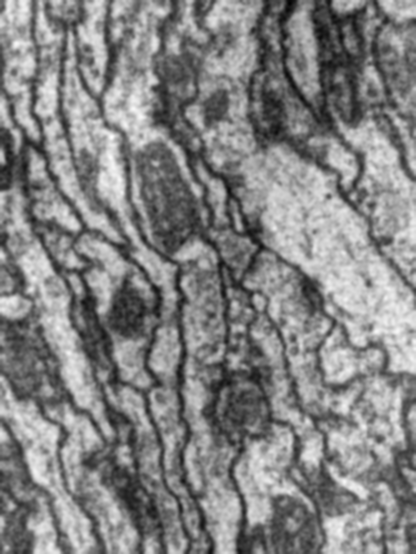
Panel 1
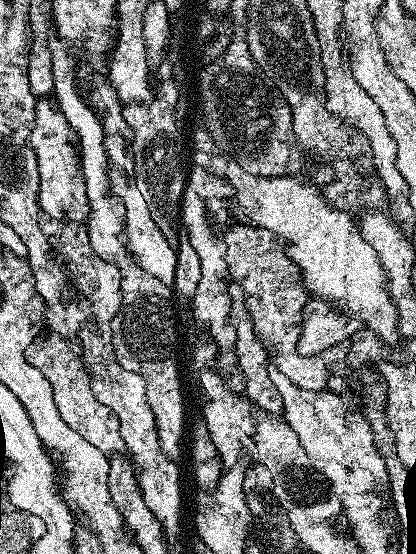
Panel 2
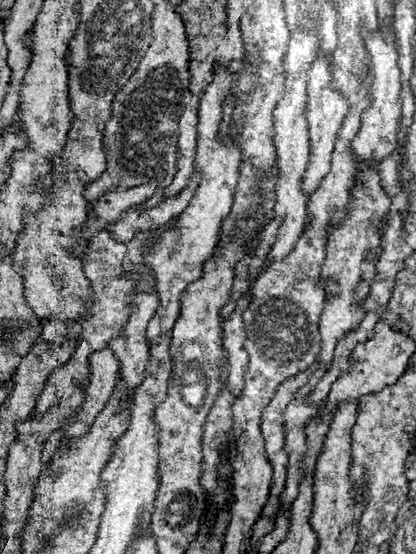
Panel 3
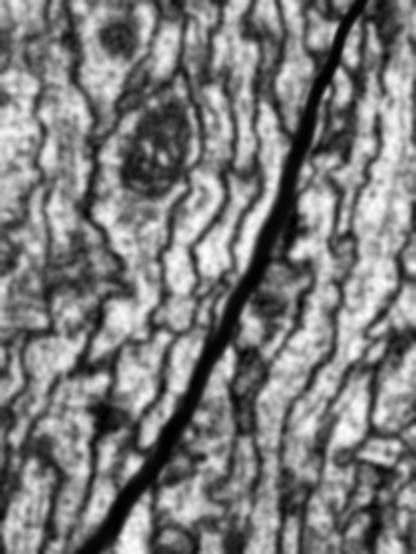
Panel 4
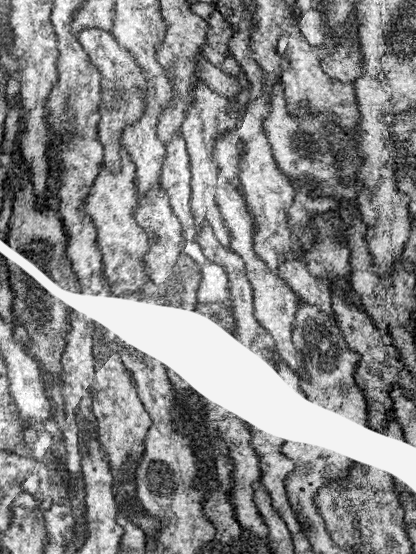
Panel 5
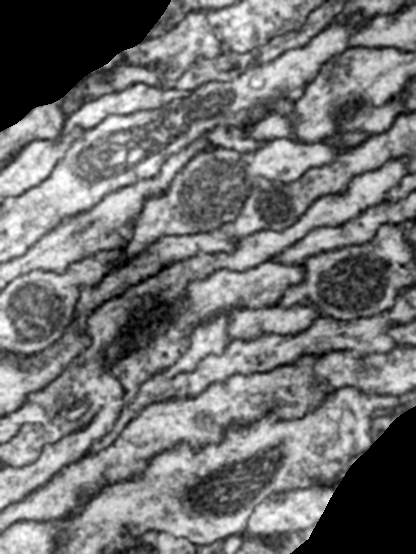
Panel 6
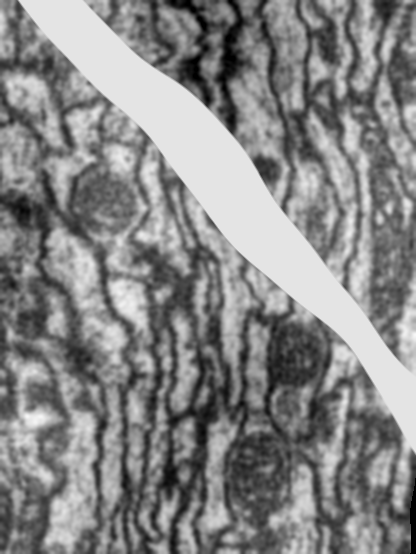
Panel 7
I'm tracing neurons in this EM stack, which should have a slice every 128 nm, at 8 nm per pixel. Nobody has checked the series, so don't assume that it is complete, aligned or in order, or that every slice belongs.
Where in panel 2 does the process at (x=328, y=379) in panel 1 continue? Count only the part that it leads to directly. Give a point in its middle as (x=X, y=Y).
(x=324, y=329)

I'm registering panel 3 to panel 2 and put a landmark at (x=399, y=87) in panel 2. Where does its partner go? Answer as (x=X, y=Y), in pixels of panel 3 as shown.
(x=4, y=85)

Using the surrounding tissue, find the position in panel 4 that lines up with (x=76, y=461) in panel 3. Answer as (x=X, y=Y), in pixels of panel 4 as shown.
(x=107, y=444)

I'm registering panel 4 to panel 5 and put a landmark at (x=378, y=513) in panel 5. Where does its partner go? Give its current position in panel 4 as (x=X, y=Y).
(x=65, y=515)

